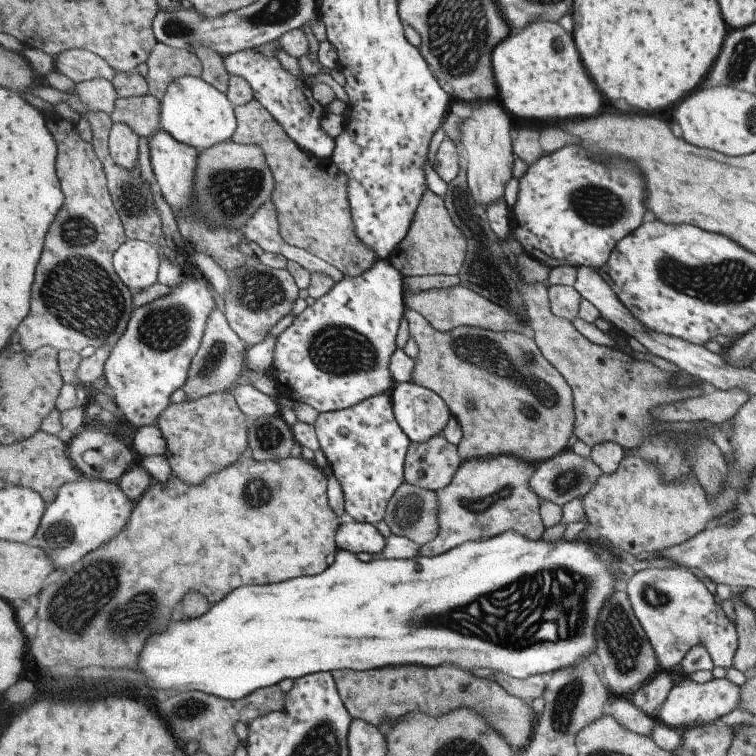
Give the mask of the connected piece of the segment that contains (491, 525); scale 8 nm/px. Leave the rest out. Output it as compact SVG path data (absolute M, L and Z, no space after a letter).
M515 455L487 456L464 461L452 483L437 492L440 500L440 531L435 540L422 545L419 556L434 557L451 551L452 548L467 541L485 540L508 530L521 532L535 540L541 539L546 529L541 520L541 512L539 512L539 506L543 500L530 485L530 480L536 474L536 470L537 465Z

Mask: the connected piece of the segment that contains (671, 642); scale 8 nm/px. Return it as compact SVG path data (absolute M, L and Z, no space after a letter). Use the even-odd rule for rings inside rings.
M683 567L643 569L636 573L631 572L625 580L626 595L628 596L630 607L652 646L659 671L668 672L673 670L681 662L685 653L697 645L703 646L708 654L714 658L712 661L714 665L725 669L732 666L732 658L738 641L734 624L721 610L721 607L715 603L713 595L707 591L707 588L695 575Z

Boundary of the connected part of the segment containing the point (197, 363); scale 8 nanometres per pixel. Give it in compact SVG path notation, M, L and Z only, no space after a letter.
M218 309L213 311L208 320L208 327L200 350L196 354L196 358L192 360L187 382L182 388L186 393L187 400L195 401L213 393L224 393L232 388L233 384L238 383L246 373L248 351L247 345L229 324L226 314Z

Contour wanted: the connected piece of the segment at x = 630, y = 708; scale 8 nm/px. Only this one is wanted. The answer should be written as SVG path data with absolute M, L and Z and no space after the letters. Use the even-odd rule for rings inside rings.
M610 696L607 716L613 717L622 727L632 733L648 737L656 724L654 717L647 716L629 700Z

